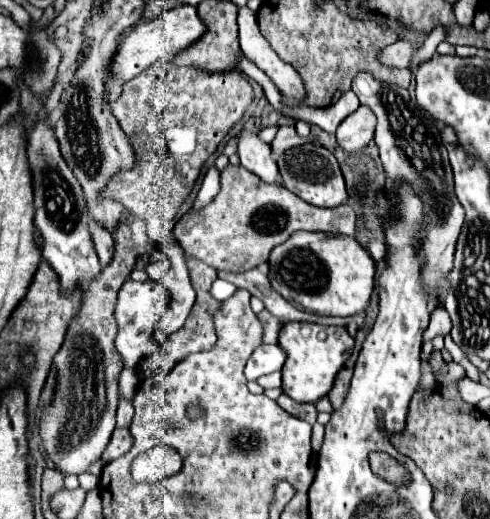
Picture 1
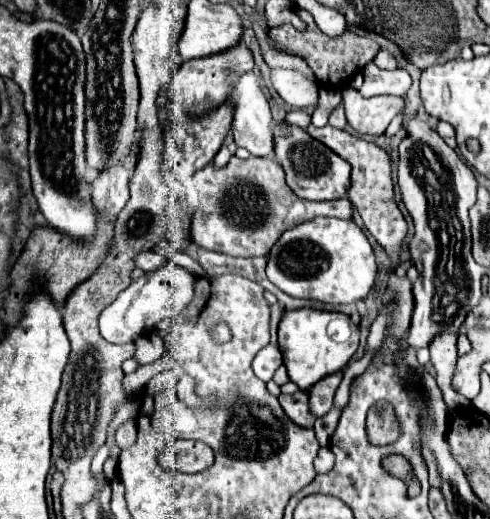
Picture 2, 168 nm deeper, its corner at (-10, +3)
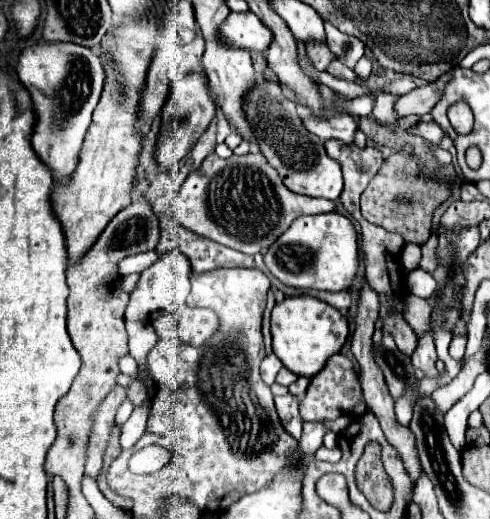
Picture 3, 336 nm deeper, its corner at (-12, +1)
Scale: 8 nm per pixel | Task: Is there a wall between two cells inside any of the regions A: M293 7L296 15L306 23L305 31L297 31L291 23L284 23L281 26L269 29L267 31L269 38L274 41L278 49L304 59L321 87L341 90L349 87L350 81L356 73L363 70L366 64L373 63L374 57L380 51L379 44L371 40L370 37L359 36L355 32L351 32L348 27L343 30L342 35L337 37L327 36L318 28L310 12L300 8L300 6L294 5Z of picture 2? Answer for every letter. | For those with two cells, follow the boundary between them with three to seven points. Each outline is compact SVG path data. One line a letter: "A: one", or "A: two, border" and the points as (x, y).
A: one

